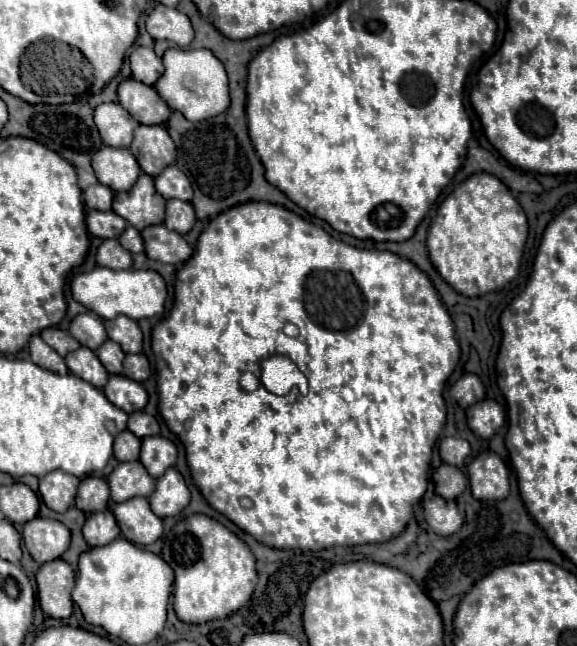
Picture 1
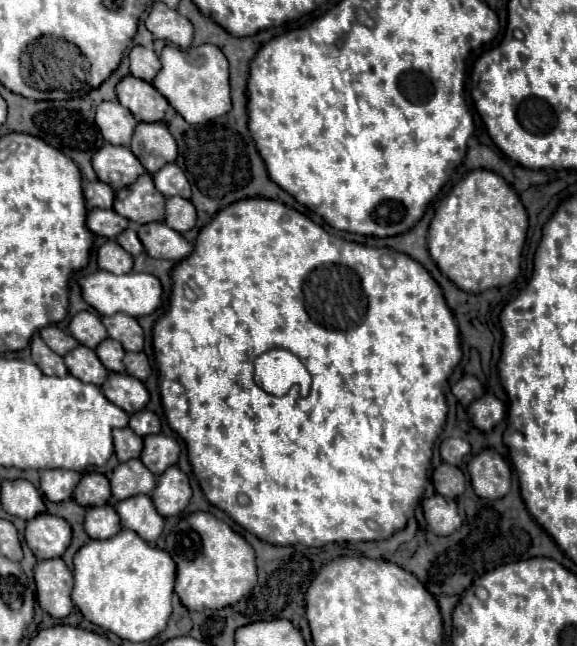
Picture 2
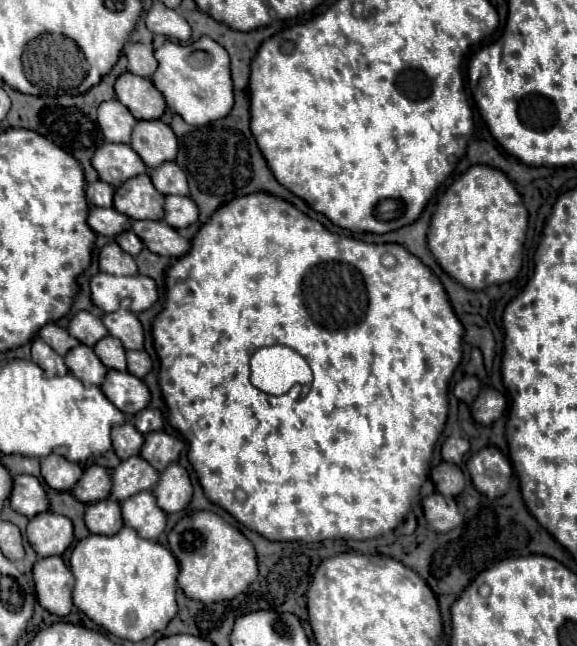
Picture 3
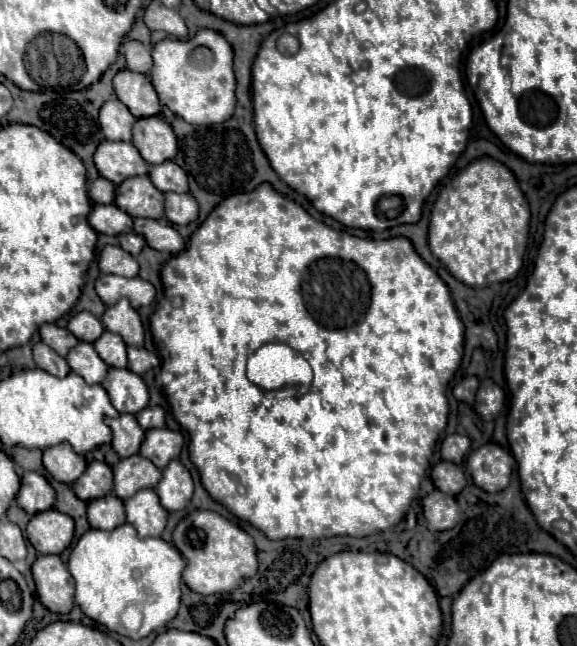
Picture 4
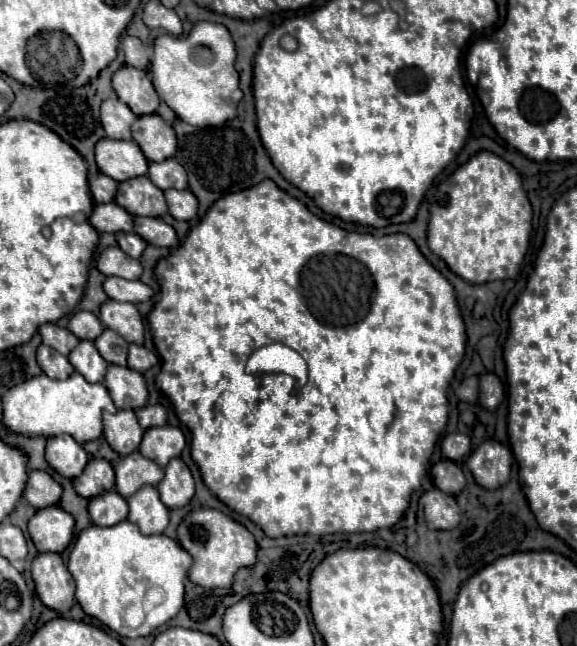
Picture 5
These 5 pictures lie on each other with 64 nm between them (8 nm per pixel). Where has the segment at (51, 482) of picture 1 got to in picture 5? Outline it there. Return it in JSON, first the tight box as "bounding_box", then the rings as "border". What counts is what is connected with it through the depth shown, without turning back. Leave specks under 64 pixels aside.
{"bounding_box":[46,434,88,478],"border":[[[60,434],[58,438],[50,438],[46,442],[46,460],[54,470],[58,470],[66,478],[76,478],[82,474],[88,454],[82,444],[74,442],[68,434]]]}

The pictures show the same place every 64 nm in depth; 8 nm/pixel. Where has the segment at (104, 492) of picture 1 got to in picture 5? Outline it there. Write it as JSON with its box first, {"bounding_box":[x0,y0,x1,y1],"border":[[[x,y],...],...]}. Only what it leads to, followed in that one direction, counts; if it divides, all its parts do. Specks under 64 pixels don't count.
{"bounding_box":[72,458,114,498],"border":[[[90,458],[86,470],[72,480],[76,492],[84,498],[94,498],[108,490],[114,490],[114,470],[104,458]]]}

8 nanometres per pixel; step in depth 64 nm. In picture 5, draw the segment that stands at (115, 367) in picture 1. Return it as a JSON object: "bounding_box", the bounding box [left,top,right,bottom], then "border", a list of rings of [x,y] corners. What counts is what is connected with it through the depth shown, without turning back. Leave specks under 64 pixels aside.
{"bounding_box":[94,328,128,366],"border":[[[106,328],[96,340],[94,340],[98,352],[102,354],[102,358],[110,364],[118,364],[118,366],[126,366],[126,354],[128,354],[128,342],[114,330]]]}

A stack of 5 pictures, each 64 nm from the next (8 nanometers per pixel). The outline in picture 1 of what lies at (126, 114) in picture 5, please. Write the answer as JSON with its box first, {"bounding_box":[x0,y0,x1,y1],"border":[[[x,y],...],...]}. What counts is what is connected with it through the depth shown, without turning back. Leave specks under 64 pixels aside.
{"bounding_box":[94,102,138,148],"border":[[[110,102],[96,106],[94,124],[106,146],[128,148],[132,142],[132,132],[138,122],[118,102]]]}

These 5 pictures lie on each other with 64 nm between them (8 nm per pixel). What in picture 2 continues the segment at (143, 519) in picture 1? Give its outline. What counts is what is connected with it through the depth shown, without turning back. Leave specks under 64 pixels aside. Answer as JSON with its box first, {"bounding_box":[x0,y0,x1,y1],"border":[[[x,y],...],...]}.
{"bounding_box":[114,494,164,542],"border":[[[138,494],[114,504],[120,514],[120,524],[126,530],[134,530],[142,540],[154,542],[164,528],[164,518],[154,510],[150,496]]]}

